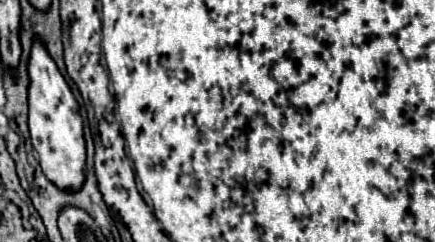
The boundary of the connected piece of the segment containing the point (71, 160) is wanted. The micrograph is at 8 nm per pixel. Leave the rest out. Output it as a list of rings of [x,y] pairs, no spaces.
[[[34,42],[32,56],[28,64],[30,74],[30,90],[28,90],[28,124],[32,146],[40,156],[42,172],[50,182],[54,182],[60,190],[80,190],[86,180],[86,142],[82,130],[82,118],[78,112],[78,102],[72,96],[70,86],[64,76],[56,68],[54,60],[48,56],[42,42]]]

